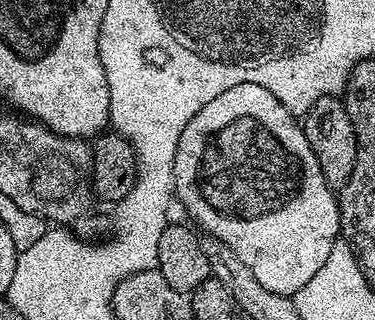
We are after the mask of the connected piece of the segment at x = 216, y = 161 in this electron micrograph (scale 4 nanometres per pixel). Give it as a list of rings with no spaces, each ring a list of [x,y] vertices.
[[[254,83],[231,85],[231,89],[227,89],[227,93],[219,93],[219,97],[215,97],[215,101],[207,101],[207,105],[203,105],[203,109],[199,109],[199,113],[195,113],[195,117],[191,117],[191,121],[187,121],[187,125],[179,137],[179,145],[175,149],[173,190],[176,202],[178,204],[181,202],[185,206],[186,213],[194,219],[192,222],[204,234],[219,237],[219,241],[223,241],[223,245],[231,245],[231,249],[235,249],[235,257],[239,257],[239,261],[243,261],[243,265],[247,265],[251,269],[251,273],[255,273],[259,285],[263,285],[263,289],[271,289],[271,293],[290,297],[296,295],[299,289],[303,289],[303,285],[307,285],[307,281],[311,281],[311,277],[315,277],[315,273],[319,273],[323,261],[327,261],[331,249],[339,242],[341,214],[337,204],[338,196],[335,194],[334,188],[327,185],[327,181],[323,177],[323,169],[319,169],[319,161],[315,157],[315,153],[311,153],[311,145],[305,136],[304,126],[298,122],[293,112],[288,111],[274,95],[267,93],[267,89],[263,89],[263,85]]]

